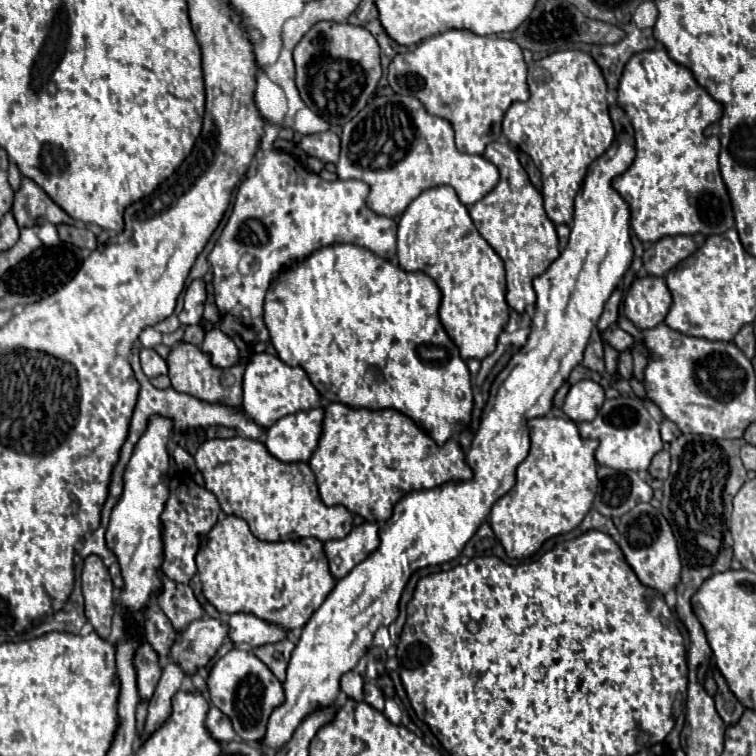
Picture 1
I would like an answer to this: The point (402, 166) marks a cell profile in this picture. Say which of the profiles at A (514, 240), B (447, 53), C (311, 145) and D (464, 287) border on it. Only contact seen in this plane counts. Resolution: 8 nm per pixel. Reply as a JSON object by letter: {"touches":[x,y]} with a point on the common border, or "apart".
{"A":{"touches":[497,181]},"B":{"touches":[440,117]},"C":{"touches":[339,150]},"D":{"touches":[432,188]}}

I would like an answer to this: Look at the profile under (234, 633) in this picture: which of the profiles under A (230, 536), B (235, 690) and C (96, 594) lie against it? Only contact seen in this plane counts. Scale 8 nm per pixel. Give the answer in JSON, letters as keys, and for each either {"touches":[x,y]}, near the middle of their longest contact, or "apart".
{"A":{"touches":[259,618]},"B":{"touches":[244,647]},"C":"apart"}

